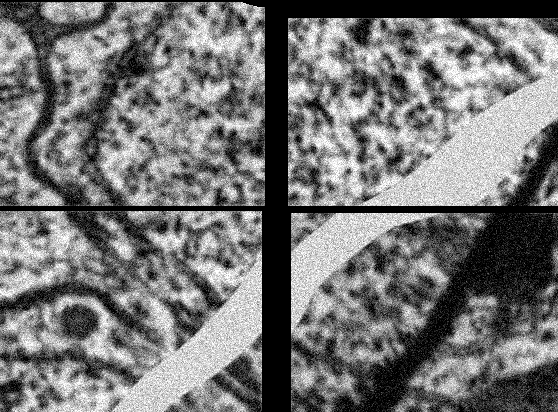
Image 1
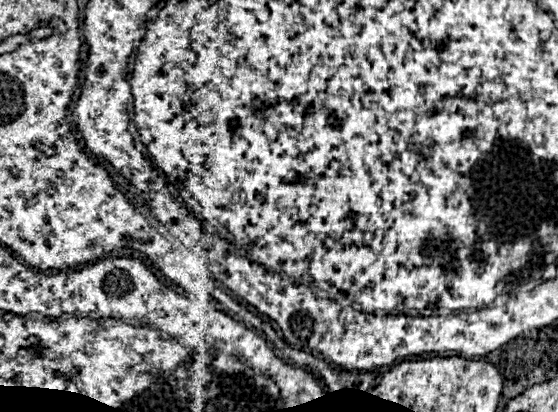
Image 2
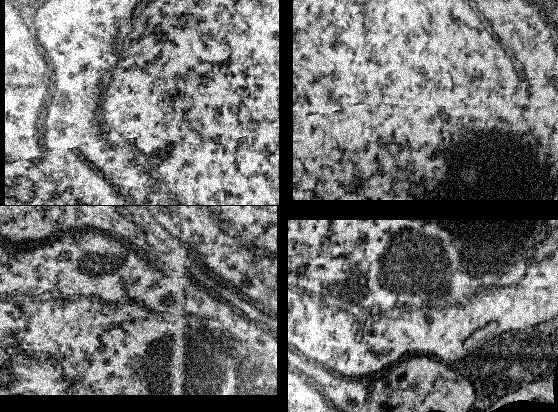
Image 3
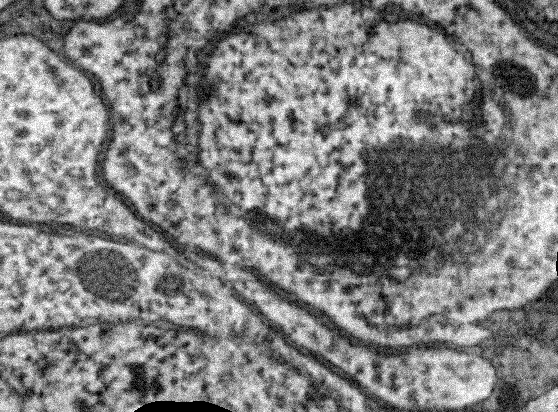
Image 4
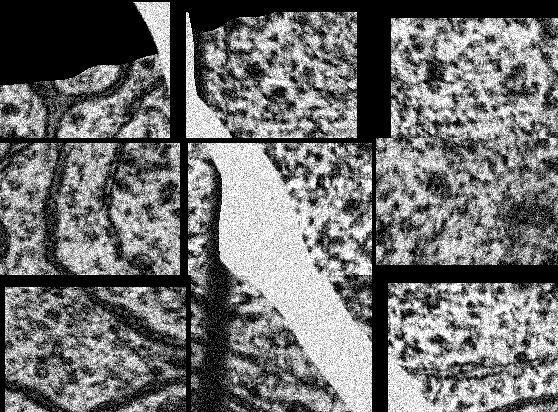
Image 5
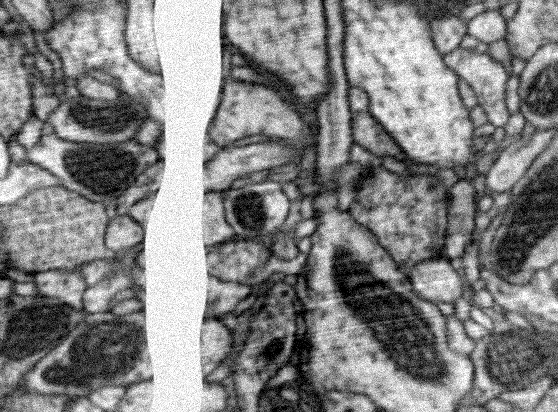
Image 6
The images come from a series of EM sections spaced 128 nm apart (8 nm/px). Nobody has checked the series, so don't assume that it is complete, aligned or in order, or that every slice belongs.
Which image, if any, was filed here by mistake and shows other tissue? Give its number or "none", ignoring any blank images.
6

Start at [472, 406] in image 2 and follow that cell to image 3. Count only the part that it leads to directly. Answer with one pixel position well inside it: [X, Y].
[422, 392]

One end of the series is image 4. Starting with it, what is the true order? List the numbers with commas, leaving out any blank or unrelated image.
4, 3, 1, 2, 5

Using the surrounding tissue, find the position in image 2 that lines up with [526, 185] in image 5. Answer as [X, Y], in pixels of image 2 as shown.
[510, 190]

